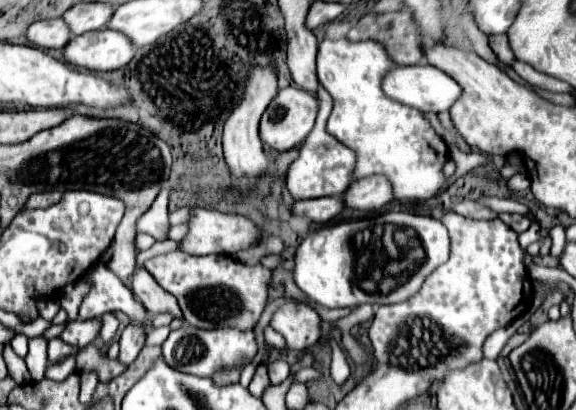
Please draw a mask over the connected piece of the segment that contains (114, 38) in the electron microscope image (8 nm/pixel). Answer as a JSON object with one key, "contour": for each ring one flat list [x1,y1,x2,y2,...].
{"contour":[[109,28,73,36,69,46,65,46,65,58,71,64,99,72,127,66,135,52,137,48,129,42,129,38,125,38,125,34]]}

